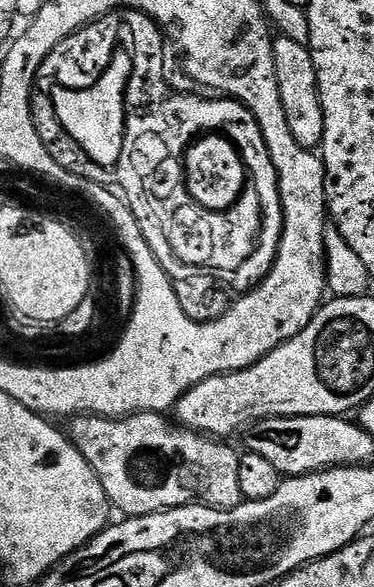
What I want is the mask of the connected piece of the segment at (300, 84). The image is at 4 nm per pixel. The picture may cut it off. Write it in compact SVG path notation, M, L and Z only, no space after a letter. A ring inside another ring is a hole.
M276 36L273 41L273 63L277 75L277 91L281 91L281 107L285 107L285 120L289 123L289 131L293 131L293 139L297 139L297 143L303 149L318 150L323 144L325 135L325 111L321 107L317 67L313 67L313 55L310 48L285 36Z

